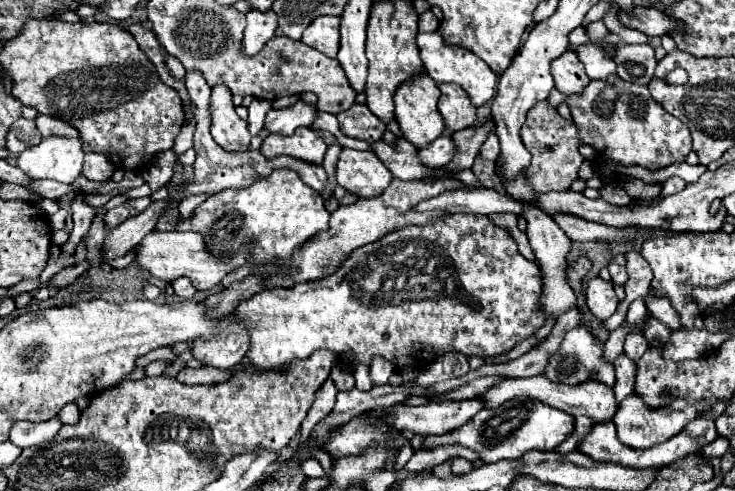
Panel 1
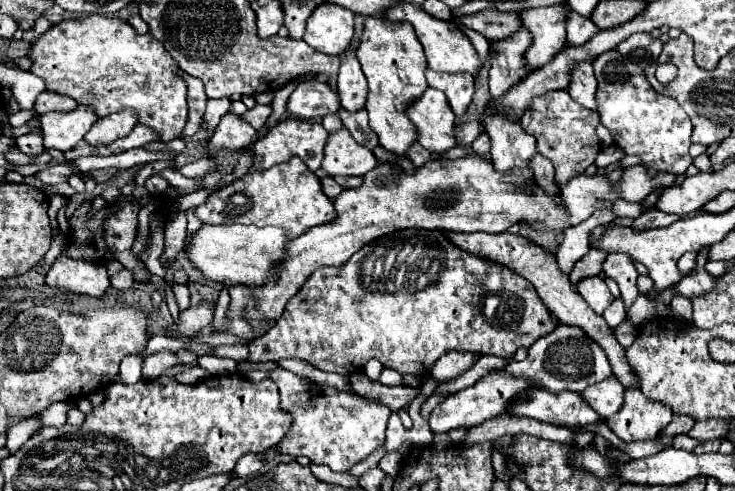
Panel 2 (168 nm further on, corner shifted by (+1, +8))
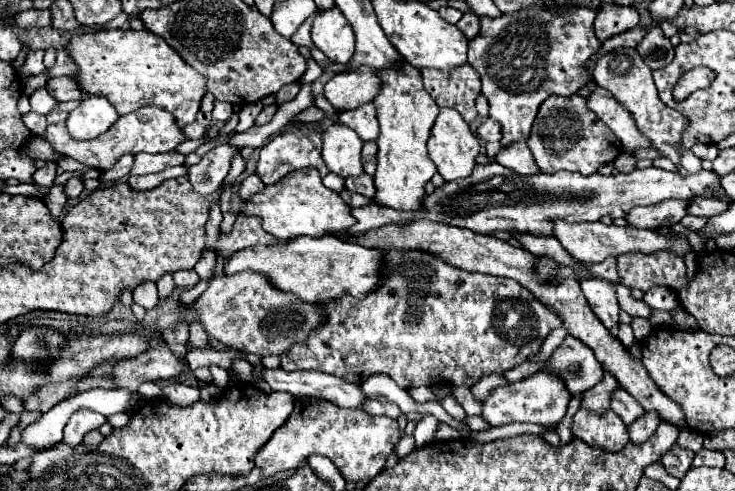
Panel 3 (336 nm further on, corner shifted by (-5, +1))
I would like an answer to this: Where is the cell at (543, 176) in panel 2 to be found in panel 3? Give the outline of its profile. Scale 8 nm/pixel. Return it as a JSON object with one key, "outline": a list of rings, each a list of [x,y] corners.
{"outline":[[[509,145],[507,149],[501,149],[501,153],[495,157],[495,161],[521,175],[539,173],[539,167],[527,145]]]}

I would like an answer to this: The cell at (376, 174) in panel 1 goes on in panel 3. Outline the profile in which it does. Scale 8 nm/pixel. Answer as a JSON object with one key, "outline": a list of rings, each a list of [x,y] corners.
{"outline":[[[335,123],[323,133],[321,155],[335,175],[343,179],[359,177],[363,173],[361,147],[363,141],[359,139],[357,133],[347,129],[343,123]]]}

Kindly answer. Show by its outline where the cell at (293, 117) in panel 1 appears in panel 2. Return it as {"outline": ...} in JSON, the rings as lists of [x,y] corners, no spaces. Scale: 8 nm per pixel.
{"outline":[[[319,80],[301,82],[287,102],[287,112],[303,120],[309,120],[313,116],[333,114],[339,108],[341,106],[339,106],[337,90],[327,82],[319,82]]]}

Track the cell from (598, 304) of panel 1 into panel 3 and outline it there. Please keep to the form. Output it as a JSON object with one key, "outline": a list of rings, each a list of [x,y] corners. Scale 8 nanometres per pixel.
{"outline":[[[583,279],[581,281],[583,295],[587,297],[593,313],[599,317],[599,321],[611,329],[619,321],[619,303],[615,297],[613,283],[605,279]]]}

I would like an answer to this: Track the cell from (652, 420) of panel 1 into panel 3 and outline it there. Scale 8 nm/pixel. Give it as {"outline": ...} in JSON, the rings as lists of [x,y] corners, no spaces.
{"outline":[[[649,411],[649,413],[643,413],[643,417],[635,419],[631,425],[627,425],[627,431],[629,431],[629,439],[633,443],[645,443],[653,433],[655,429],[659,427],[659,423],[663,423],[661,415],[657,411]]]}

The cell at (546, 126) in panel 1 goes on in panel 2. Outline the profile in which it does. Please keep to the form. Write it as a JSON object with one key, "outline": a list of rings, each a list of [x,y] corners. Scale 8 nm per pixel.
{"outline":[[[553,90],[541,98],[533,98],[533,102],[525,108],[520,122],[529,134],[535,136],[537,152],[553,162],[555,178],[559,184],[565,184],[569,178],[573,178],[573,174],[585,172],[601,152],[601,142],[595,132],[599,126],[599,114],[579,106],[567,94],[567,90]]]}

